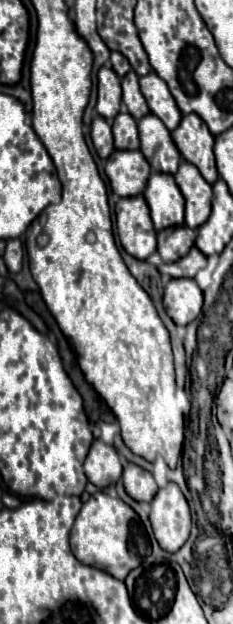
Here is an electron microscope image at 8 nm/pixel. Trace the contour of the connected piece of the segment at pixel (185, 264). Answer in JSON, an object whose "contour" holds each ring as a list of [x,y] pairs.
{"contour":[[[194,246],[184,258],[180,258],[178,262],[172,264],[160,264],[158,272],[160,274],[168,274],[170,278],[194,278],[198,270],[202,270],[206,266],[208,258]]]}

